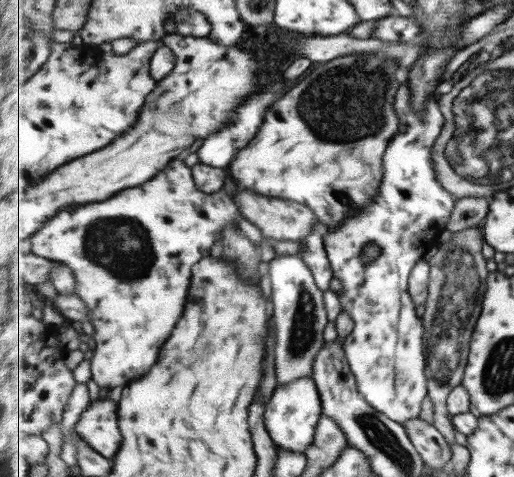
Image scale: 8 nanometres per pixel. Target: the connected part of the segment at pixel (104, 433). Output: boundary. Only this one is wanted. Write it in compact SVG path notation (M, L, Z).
M117 398L92 401L80 416L75 431L94 450L112 461L122 443Z

